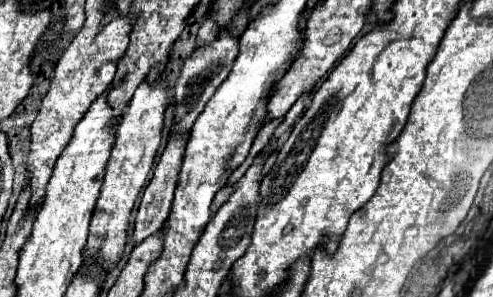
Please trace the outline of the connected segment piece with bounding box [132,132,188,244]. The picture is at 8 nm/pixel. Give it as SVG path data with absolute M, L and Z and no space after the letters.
M172 132L170 134L170 140L166 144L166 150L162 152L160 156L160 162L158 166L154 168L154 174L152 174L152 180L150 184L146 186L144 194L142 194L142 200L140 200L140 206L138 206L138 214L136 214L136 224L134 224L134 242L138 244L140 240L148 238L150 234L158 232L168 214L170 214L170 206L172 206L172 198L174 198L174 188L176 188L176 182L178 182L178 172L180 172L180 166L182 166L182 158L184 158L184 150L186 150L186 140L188 136L186 134L180 134L180 132Z

